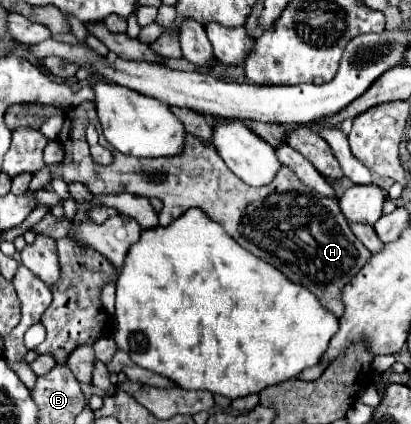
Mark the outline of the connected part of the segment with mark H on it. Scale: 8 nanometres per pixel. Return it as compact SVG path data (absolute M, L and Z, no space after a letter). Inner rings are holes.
M88 103L70 107L64 115L64 129L58 133L56 141L64 147L60 177L66 183L78 181L86 185L94 195L132 193L140 197L158 197L164 203L164 209L160 211L162 227L170 225L190 207L198 207L212 221L218 221L228 231L228 235L246 251L274 265L294 283L310 289L332 313L336 313L336 285L348 283L352 275L346 273L356 273L356 267L362 267L372 255L360 241L356 241L354 233L348 229L348 223L336 199L312 193L312 189L296 181L294 173L288 167L280 169L272 185L252 189L224 165L216 149L208 149L202 141L196 141L196 137L190 135L180 157L158 159L124 155L114 149L104 137L100 137L100 143L112 151L114 159L110 165L98 165L92 159L84 137L84 127L88 123L94 123L98 133L102 135L98 117L94 113L92 119L88 117ZM272 193L278 193L278 197L268 197Z

